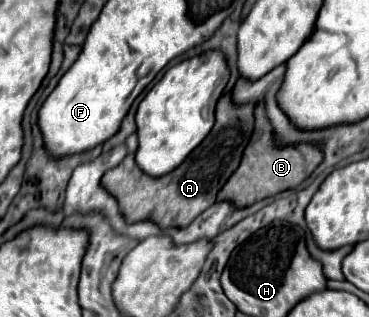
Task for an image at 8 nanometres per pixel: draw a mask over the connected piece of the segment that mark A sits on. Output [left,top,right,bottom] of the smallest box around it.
[102,93,254,229]

